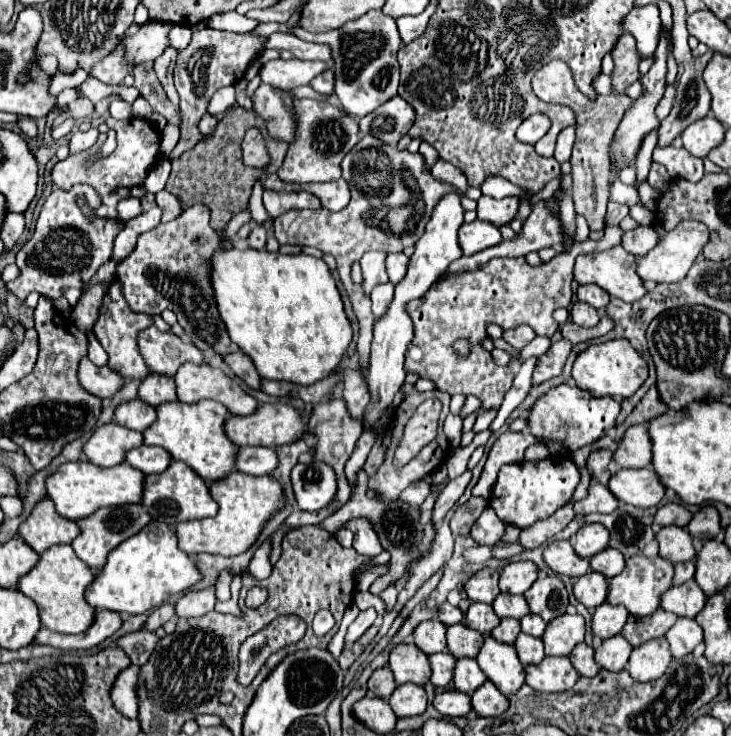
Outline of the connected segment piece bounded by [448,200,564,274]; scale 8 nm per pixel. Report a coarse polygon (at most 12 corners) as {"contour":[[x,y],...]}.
{"contour":[[544,200],[532,206],[514,240],[462,256],[448,272],[472,272],[498,256],[526,256],[564,240]]}

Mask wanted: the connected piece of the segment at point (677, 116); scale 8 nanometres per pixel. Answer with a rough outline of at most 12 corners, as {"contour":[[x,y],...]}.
{"contour":[[712,50],[686,64],[672,112],[658,128],[670,146],[694,120],[708,116],[702,72]]}

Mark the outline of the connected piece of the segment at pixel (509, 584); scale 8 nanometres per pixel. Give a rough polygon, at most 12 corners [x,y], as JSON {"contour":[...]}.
{"contour":[[510,562],[500,592],[524,594],[538,576],[534,562]]}

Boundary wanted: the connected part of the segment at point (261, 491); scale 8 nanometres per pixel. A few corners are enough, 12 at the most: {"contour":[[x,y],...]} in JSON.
{"contour":[[232,472],[214,518],[176,526],[186,554],[244,554],[286,506],[280,482]]}

